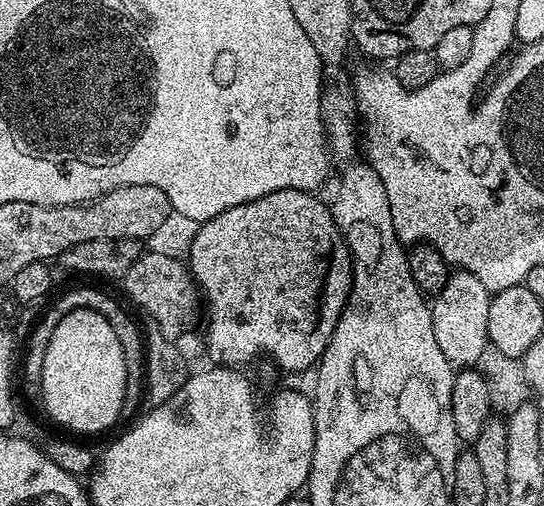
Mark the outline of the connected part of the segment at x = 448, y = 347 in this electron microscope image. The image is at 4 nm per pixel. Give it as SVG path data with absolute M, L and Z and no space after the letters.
M454 269L446 280L442 290L438 292L431 302L433 312L433 327L435 328L435 341L439 343L439 349L443 356L454 368L473 368L477 361L484 356L485 350L490 349L489 333L487 332L487 312L489 311L489 299L491 292L483 288L483 280L479 276L471 276L471 272Z

